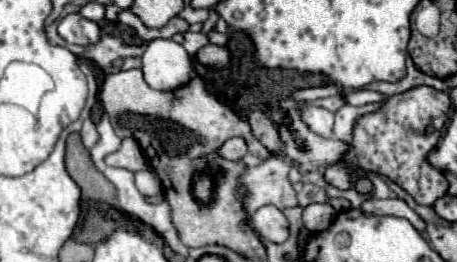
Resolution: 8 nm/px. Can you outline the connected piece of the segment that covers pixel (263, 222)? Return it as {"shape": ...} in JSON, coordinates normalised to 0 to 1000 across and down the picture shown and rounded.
{"shape":[[[580,782],[567,805],[558,805],[545,851],[575,920],[619,927],[632,905],[632,844],[619,821],[619,805],[606,798],[602,782]]]}

